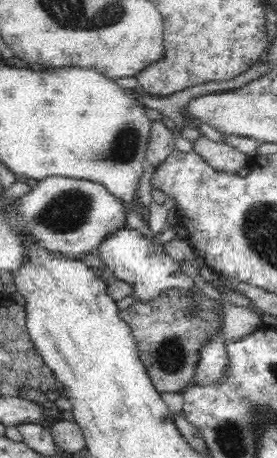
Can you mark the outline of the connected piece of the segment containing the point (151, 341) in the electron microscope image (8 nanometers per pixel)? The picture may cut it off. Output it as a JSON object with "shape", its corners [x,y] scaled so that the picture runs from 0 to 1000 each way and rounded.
{"shape":[[[625,635],[567,657],[487,657],[480,668],[433,679],[430,690],[477,721],[495,771],[520,790],[552,847],[574,858],[653,860],[682,836],[704,830],[722,760],[747,751],[755,731],[769,731],[783,718],[801,718],[776,688],[776,683],[798,688],[791,670],[798,670],[791,662],[769,662],[733,644],[711,657],[675,657],[668,648],[653,648],[653,640]]]}

